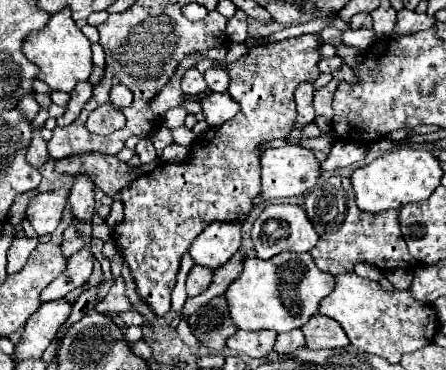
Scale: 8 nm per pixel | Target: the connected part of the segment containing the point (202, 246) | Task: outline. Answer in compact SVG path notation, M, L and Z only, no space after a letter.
M214 222L204 228L190 246L190 254L196 264L216 270L226 264L240 248L242 232L236 222Z

